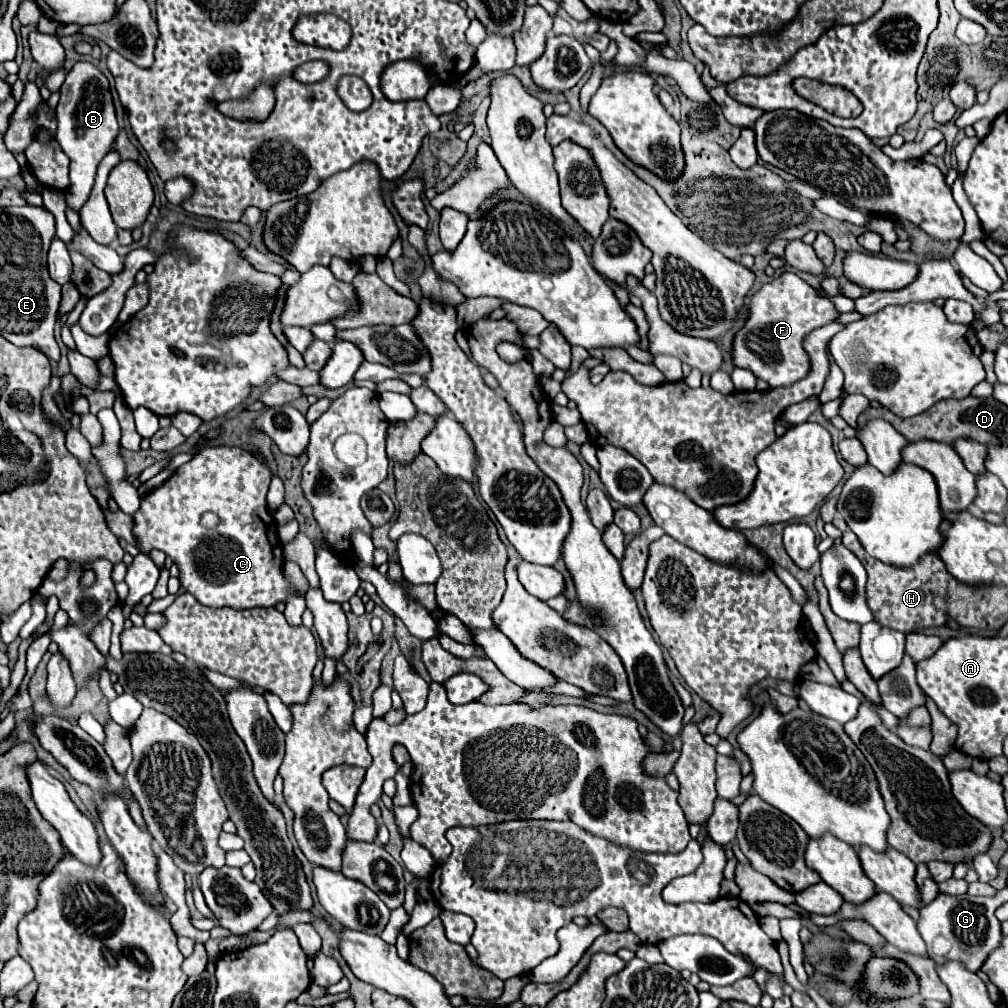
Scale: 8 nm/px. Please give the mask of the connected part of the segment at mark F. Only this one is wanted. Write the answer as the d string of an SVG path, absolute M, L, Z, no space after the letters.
M783 272L751 296L745 326L733 338L733 364L751 370L771 388L789 386L809 372L809 356L803 350L805 334L833 322L835 316L837 310L827 298L819 298L815 288L793 272Z

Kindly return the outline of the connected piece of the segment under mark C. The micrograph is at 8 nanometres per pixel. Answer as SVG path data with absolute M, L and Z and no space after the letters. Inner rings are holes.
M215 446L199 450L195 458L177 468L167 482L149 490L141 498L141 506L133 514L133 534L139 542L139 552L165 552L179 566L181 586L209 608L269 608L281 602L285 604L293 592L303 596L303 592L283 574L283 546L277 538L277 522L265 502L271 478L271 470L243 448ZM207 510L217 512L219 516L219 524L211 530L203 528L199 522Z

